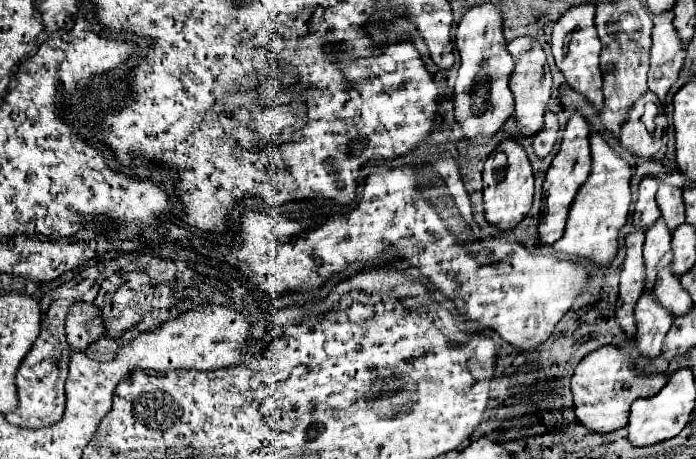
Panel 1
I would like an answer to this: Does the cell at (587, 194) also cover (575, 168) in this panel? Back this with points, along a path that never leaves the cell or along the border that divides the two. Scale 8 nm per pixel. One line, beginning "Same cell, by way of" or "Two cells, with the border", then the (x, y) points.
Two cells, with the border (552, 244), (564, 235), (572, 201), (578, 189), (590, 176), (591, 153), (589, 136), (591, 132)

